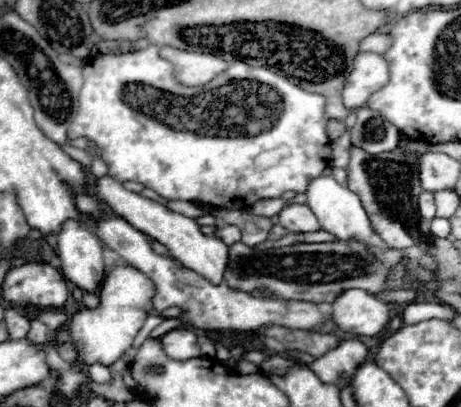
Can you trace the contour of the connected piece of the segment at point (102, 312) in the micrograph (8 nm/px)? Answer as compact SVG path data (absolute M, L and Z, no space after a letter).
M119 266L111 274L107 274L103 280L103 286L99 292L101 306L95 310L91 308L79 310L73 316L69 330L59 328L59 340L73 340L75 346L81 344L83 348L79 352L79 362L87 366L93 362L111 364L133 346L133 340L147 318L147 306L153 294L155 294L155 288L151 280L147 280L147 276L143 276L135 268Z

